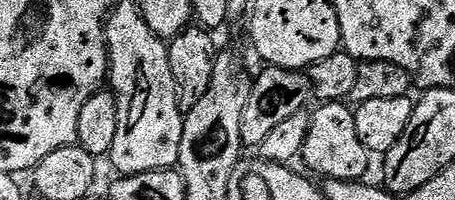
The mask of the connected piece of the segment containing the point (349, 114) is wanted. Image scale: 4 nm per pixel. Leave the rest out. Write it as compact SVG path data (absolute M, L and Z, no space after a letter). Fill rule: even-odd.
M328 101L318 107L319 110L311 113L309 135L305 135L301 154L301 161L307 164L306 172L327 181L363 181L373 157L365 143L361 143L361 135L357 135L352 106L342 101Z

